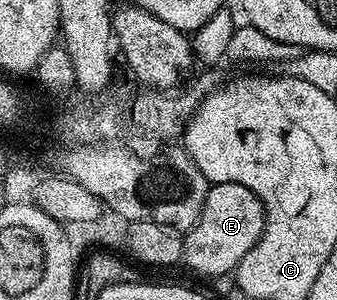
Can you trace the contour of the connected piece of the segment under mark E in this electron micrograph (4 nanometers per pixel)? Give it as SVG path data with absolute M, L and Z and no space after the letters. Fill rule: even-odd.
M218 182L208 187L208 200L204 203L204 212L200 216L200 221L195 222L192 229L184 234L184 257L183 265L189 266L192 270L197 270L200 274L209 274L216 278L219 274L231 275L235 271L236 265L258 244L258 240L264 234L264 205L250 188L242 188L242 184L233 182Z

